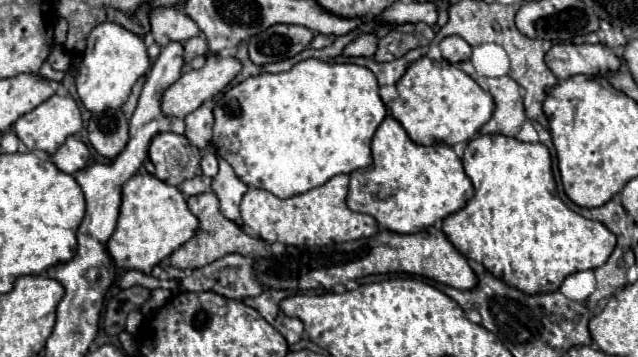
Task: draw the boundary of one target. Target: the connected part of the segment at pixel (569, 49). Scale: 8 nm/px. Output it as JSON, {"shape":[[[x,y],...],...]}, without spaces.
{"shape":[[[554,44],[546,56],[546,66],[556,78],[566,80],[576,74],[596,76],[606,70],[618,70],[622,60],[602,44]]]}

